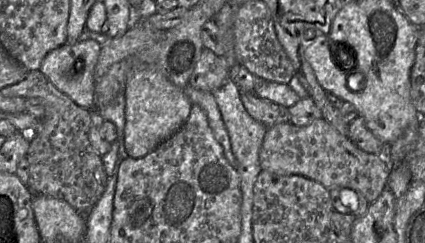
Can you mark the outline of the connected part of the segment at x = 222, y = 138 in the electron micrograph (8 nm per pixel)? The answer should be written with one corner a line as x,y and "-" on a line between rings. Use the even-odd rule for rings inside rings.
187,86
184,90
192,105
199,105
204,110
209,126
216,140
222,146
225,158
236,169
236,159
232,151
229,134
213,94
190,86

